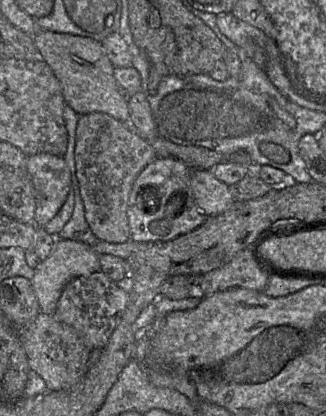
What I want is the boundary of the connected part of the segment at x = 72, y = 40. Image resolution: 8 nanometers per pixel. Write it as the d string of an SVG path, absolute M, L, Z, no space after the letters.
M37 30L34 43L42 59L50 66L61 84L66 105L78 115L105 113L121 123L130 124L128 99L120 91L114 77L115 66L100 41L69 33Z

